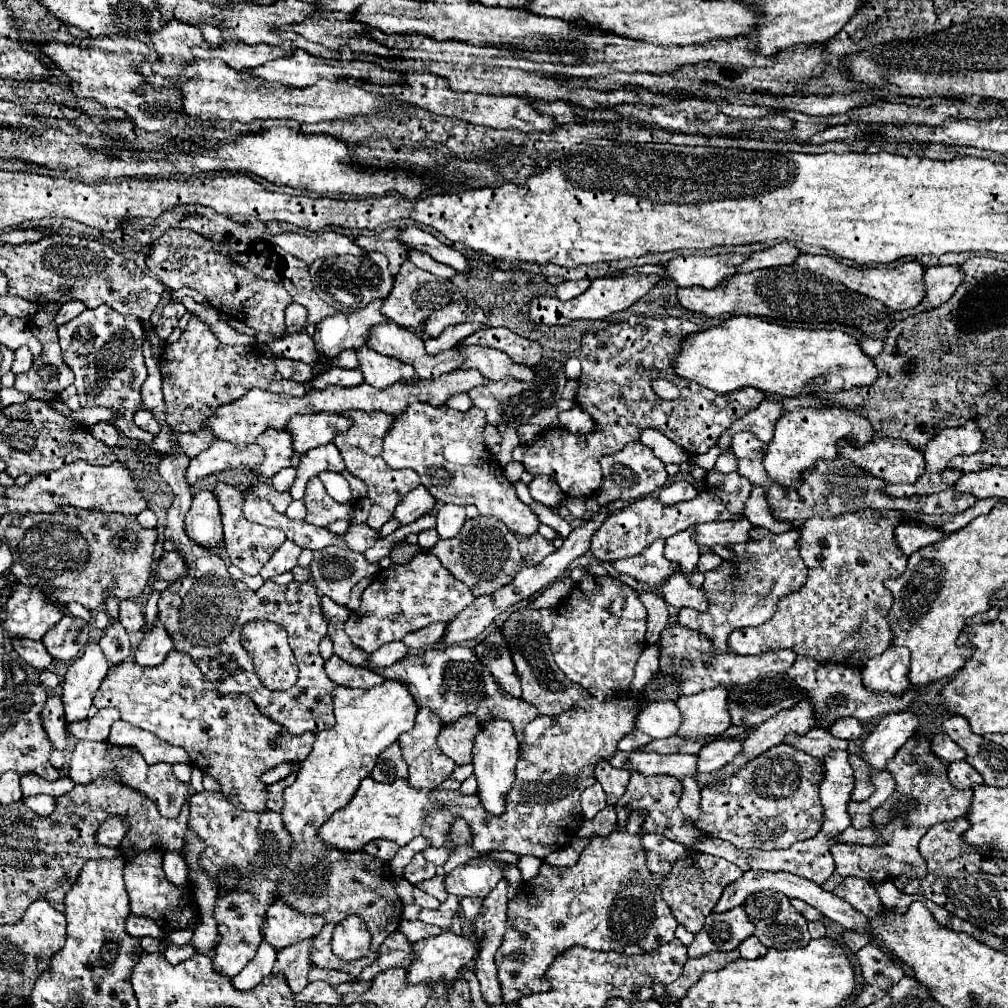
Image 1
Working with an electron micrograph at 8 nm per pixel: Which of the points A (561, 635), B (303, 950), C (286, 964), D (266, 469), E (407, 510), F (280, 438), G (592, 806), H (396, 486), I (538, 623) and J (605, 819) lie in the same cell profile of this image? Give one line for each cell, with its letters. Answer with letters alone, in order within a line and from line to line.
A
B C
D F
E
G
H
I
J

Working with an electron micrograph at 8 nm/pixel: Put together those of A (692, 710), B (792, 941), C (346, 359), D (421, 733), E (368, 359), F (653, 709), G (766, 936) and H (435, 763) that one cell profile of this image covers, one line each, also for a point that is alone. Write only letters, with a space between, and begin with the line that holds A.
A
B G
C
D H
E
F

